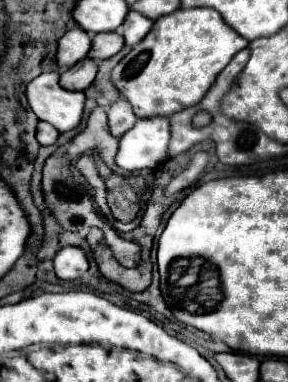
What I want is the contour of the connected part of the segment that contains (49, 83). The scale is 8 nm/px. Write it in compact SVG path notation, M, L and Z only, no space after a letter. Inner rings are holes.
M58 72L40 74L28 84L26 96L32 112L40 120L50 122L58 132L68 132L80 124L86 96L84 92L64 90L58 80Z

